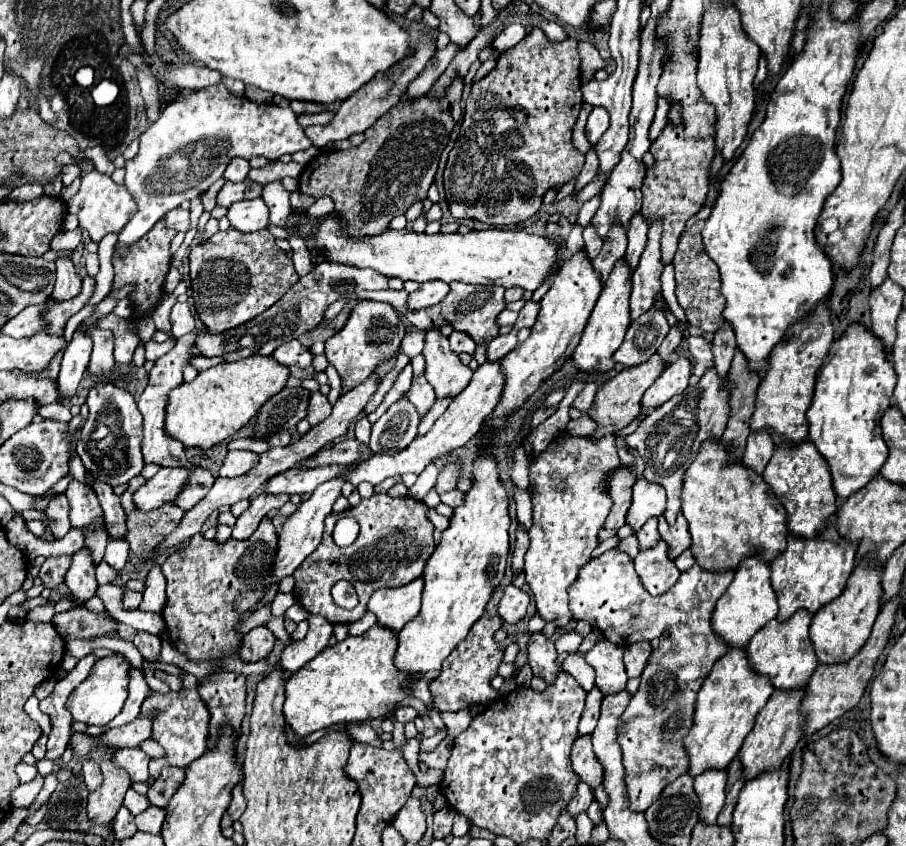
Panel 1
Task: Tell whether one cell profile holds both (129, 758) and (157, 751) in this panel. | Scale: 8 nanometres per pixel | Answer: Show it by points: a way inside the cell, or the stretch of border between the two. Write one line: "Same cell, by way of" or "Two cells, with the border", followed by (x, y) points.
Two cells, with the border (139, 746), (147, 755), (149, 755), (150, 760)

